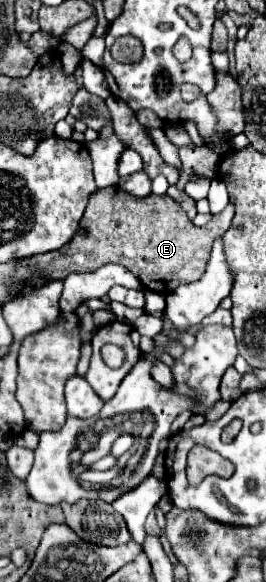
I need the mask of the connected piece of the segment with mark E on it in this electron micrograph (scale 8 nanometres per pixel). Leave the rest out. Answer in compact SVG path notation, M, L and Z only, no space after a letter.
M109 186L91 196L71 242L61 250L25 258L17 270L17 286L25 286L25 278L33 272L41 274L45 280L65 280L73 272L89 272L113 262L141 278L141 284L147 286L147 290L169 294L177 286L197 282L205 274L213 240L227 232L233 218L233 204L229 204L221 214L213 215L205 226L197 227L167 194L135 198L117 186Z

